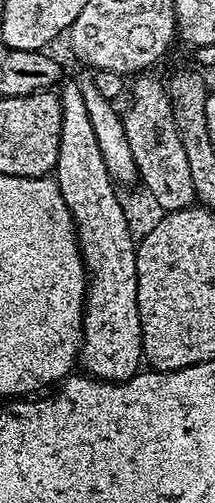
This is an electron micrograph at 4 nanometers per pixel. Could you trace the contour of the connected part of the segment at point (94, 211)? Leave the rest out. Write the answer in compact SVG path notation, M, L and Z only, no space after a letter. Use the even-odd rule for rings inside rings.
M65 81L64 90L59 91L62 104L62 140L58 144L58 160L54 177L66 208L70 208L76 224L76 236L80 244L80 255L84 257L84 269L88 275L88 292L84 300L84 339L80 342L78 366L85 375L99 378L102 382L125 382L141 373L144 345L142 324L138 316L138 276L136 275L136 244L124 206L116 195L117 183L106 172L106 160L102 160L102 148L98 148L98 136L94 136L94 124L86 112L86 100L80 91L79 81Z

